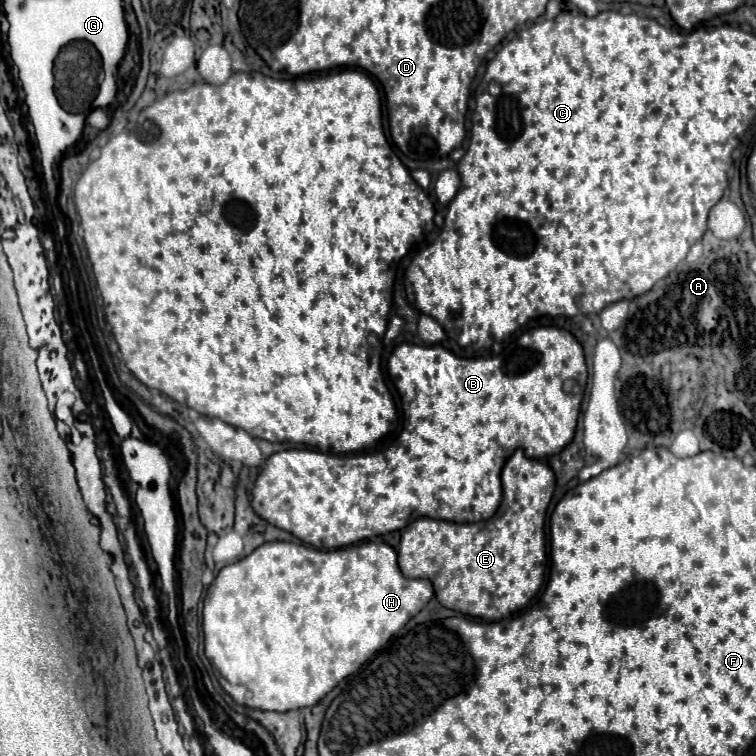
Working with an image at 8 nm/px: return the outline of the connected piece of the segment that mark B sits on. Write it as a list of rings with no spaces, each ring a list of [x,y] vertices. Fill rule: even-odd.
[[[538,327],[532,329],[524,335],[520,335],[514,343],[510,343],[508,347],[504,347],[504,351],[500,351],[498,355],[490,355],[490,357],[480,357],[486,359],[476,361],[476,359],[464,359],[458,357],[454,353],[450,353],[448,349],[444,349],[442,345],[412,345],[412,343],[402,343],[394,349],[394,353],[388,359],[388,375],[400,395],[402,401],[402,419],[404,419],[404,429],[400,431],[398,439],[394,445],[390,445],[386,451],[380,453],[348,453],[348,455],[330,455],[330,453],[320,453],[314,449],[286,449],[286,451],[276,451],[272,453],[256,481],[254,481],[254,489],[252,489],[252,509],[256,511],[256,515],[260,515],[264,521],[272,523],[274,527],[280,527],[292,535],[296,535],[300,541],[305,544],[312,545],[316,549],[338,549],[338,547],[348,547],[354,545],[358,541],[376,537],[376,535],[384,535],[390,531],[398,531],[404,529],[408,523],[420,519],[420,517],[432,517],[432,519],[444,519],[444,521],[454,521],[454,523],[476,523],[476,521],[486,521],[490,519],[502,499],[502,483],[500,483],[500,471],[504,461],[518,449],[522,447],[524,453],[528,457],[546,457],[552,455],[560,449],[564,449],[572,437],[574,437],[574,429],[576,429],[576,419],[578,419],[578,411],[580,411],[580,403],[582,403],[582,395],[584,395],[584,387],[586,387],[586,363],[584,363],[584,353],[580,343],[572,337],[572,333],[558,329],[558,327]]]

